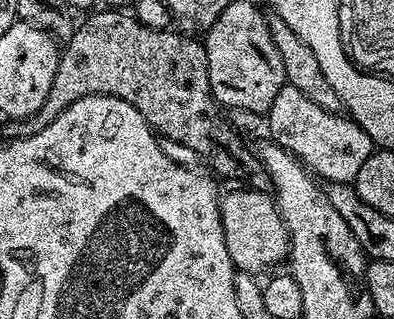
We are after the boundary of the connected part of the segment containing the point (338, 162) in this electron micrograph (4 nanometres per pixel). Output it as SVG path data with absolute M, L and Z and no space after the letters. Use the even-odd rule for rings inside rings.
M283 85L280 95L272 99L268 120L269 136L274 144L294 154L315 178L326 183L344 185L354 182L360 167L364 167L364 159L368 159L376 148L372 138L349 116L324 111L324 107L312 103L308 95L296 91L291 85Z

